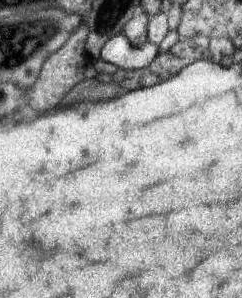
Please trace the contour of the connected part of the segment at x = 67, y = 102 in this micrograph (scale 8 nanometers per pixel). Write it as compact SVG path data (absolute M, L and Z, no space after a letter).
M84 80L79 84L79 98L77 94L69 94L63 97L63 102L59 102L54 110L59 108L67 108L67 106L75 106L76 104L83 104L88 102L101 102L104 100L111 100L124 92L118 84L105 84L99 80Z

